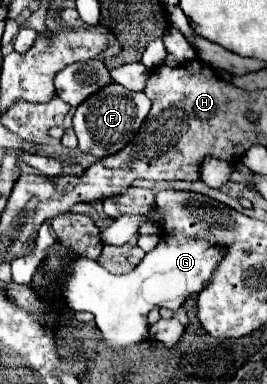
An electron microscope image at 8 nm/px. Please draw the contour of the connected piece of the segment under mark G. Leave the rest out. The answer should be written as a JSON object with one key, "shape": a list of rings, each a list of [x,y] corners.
{"shape":[[[161,234],[159,244],[127,274],[109,274],[103,266],[89,258],[77,258],[59,278],[61,294],[69,308],[87,310],[95,316],[103,338],[117,350],[137,344],[149,336],[147,314],[154,308],[172,311],[181,308],[185,300],[199,294],[211,280],[219,262],[225,258],[225,246],[207,238],[189,238],[183,234]]]}

